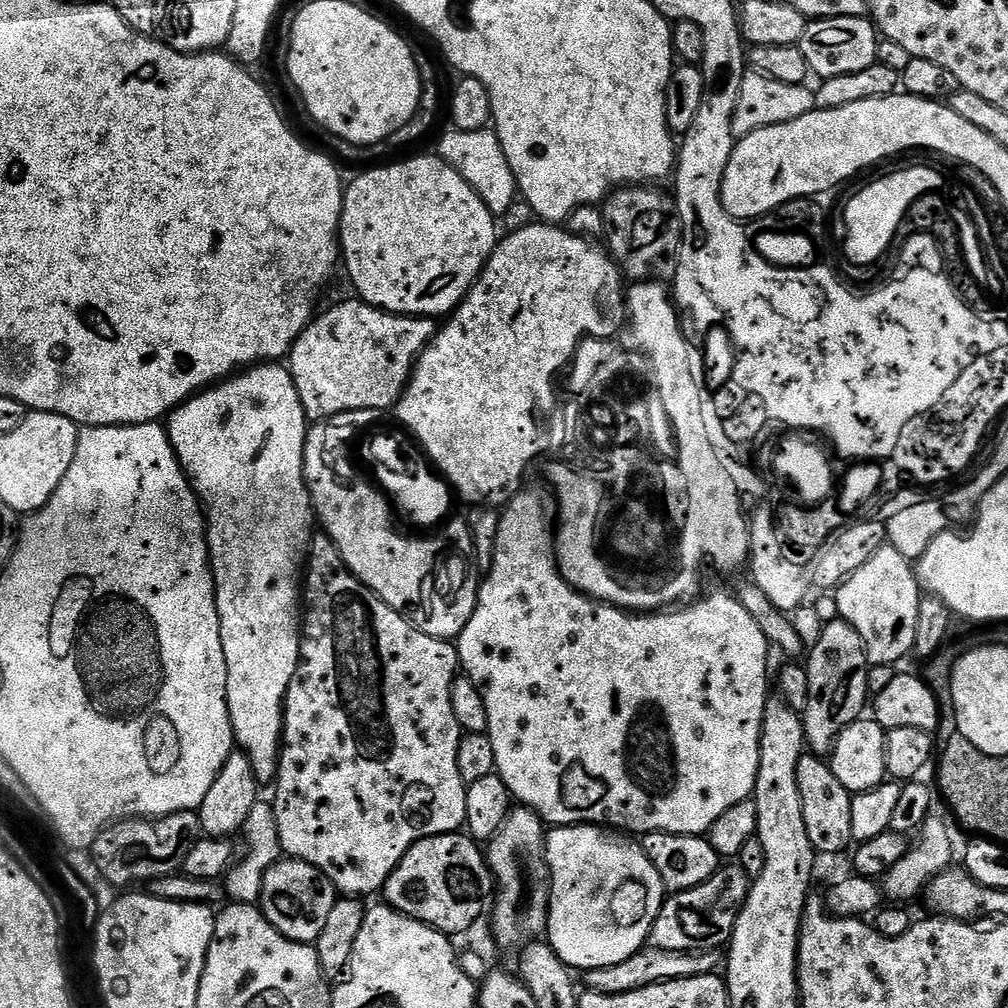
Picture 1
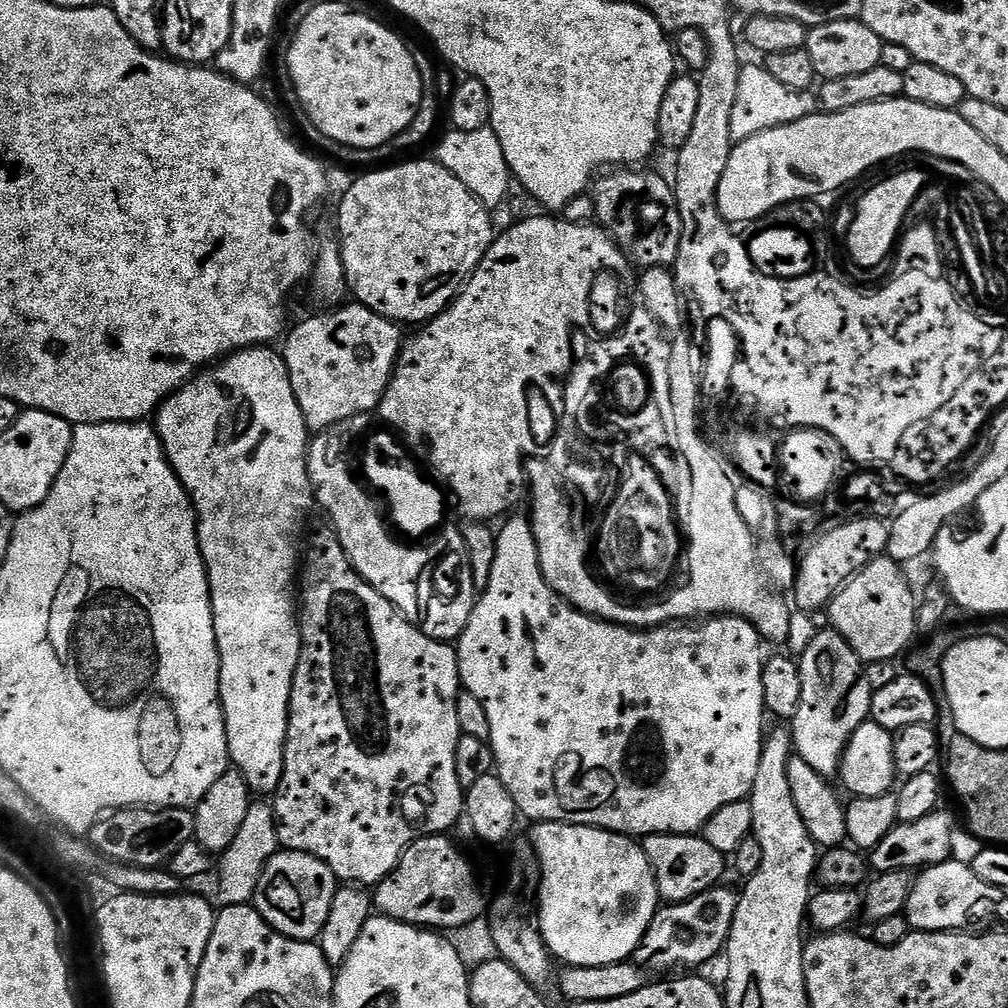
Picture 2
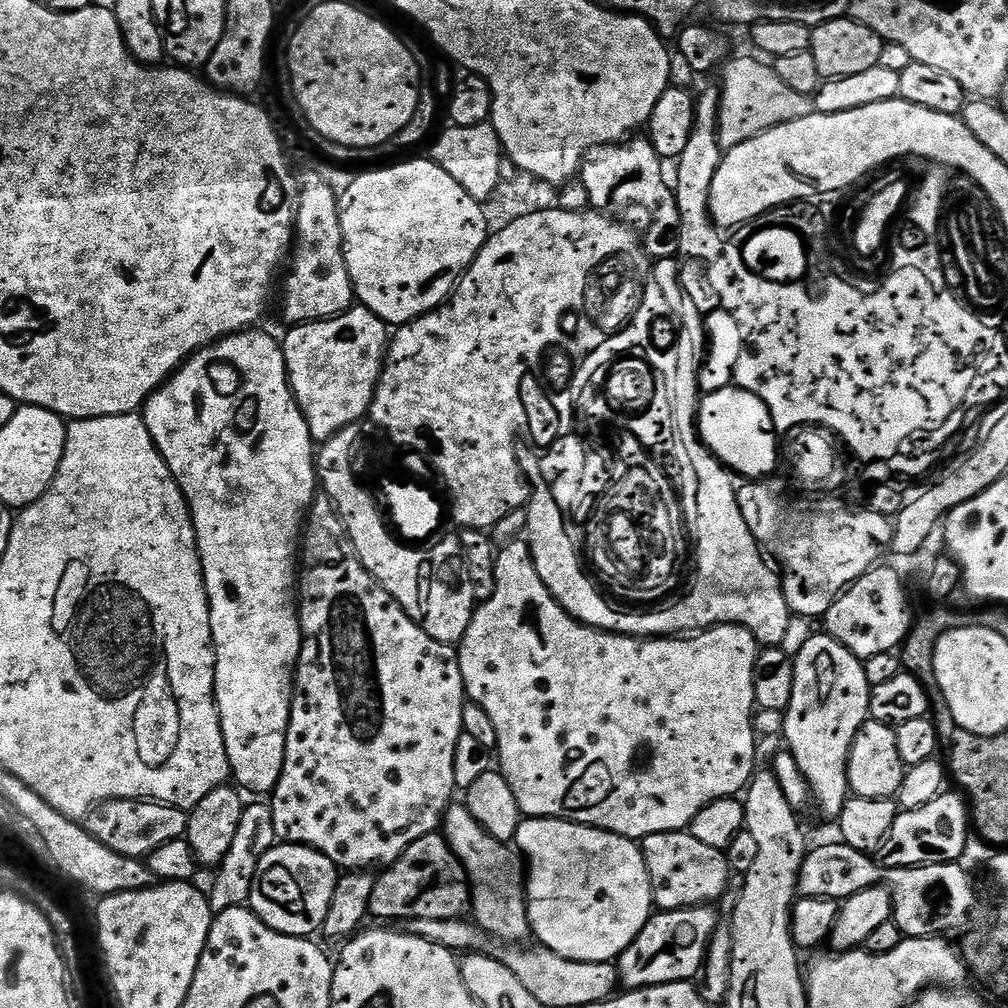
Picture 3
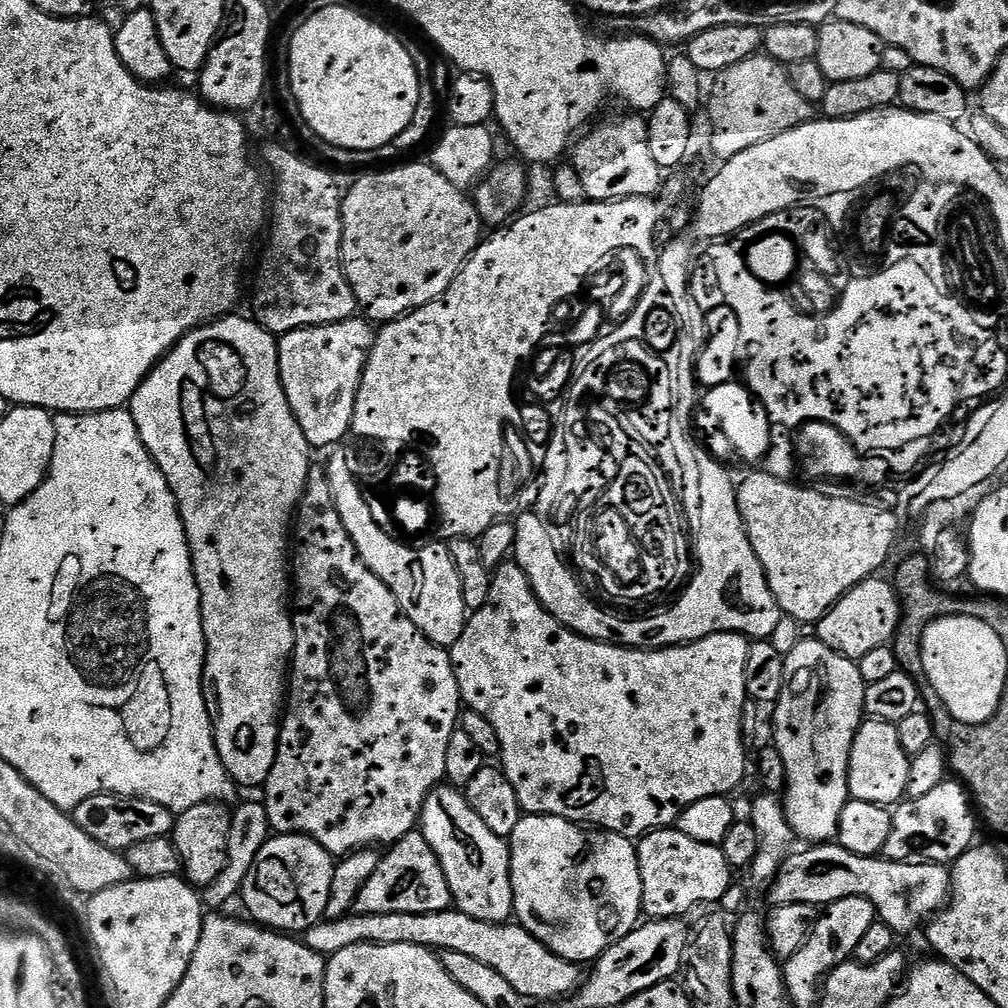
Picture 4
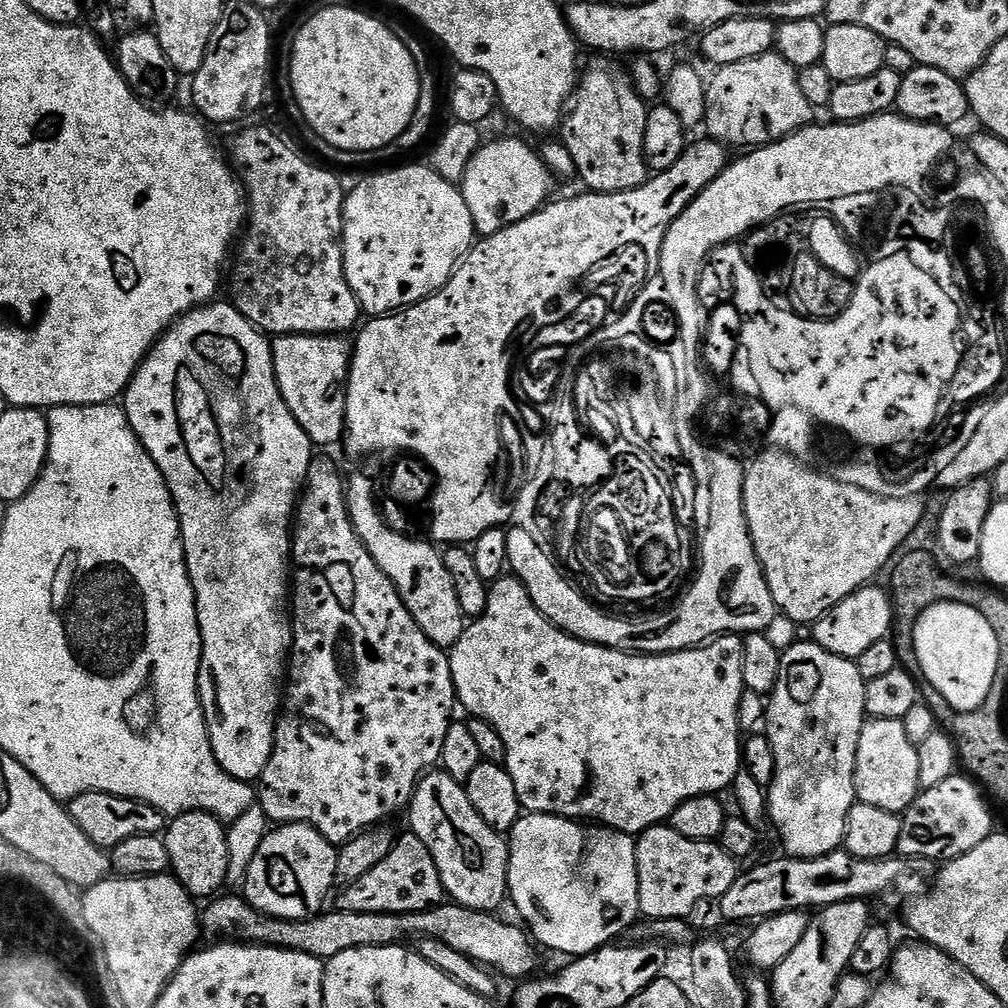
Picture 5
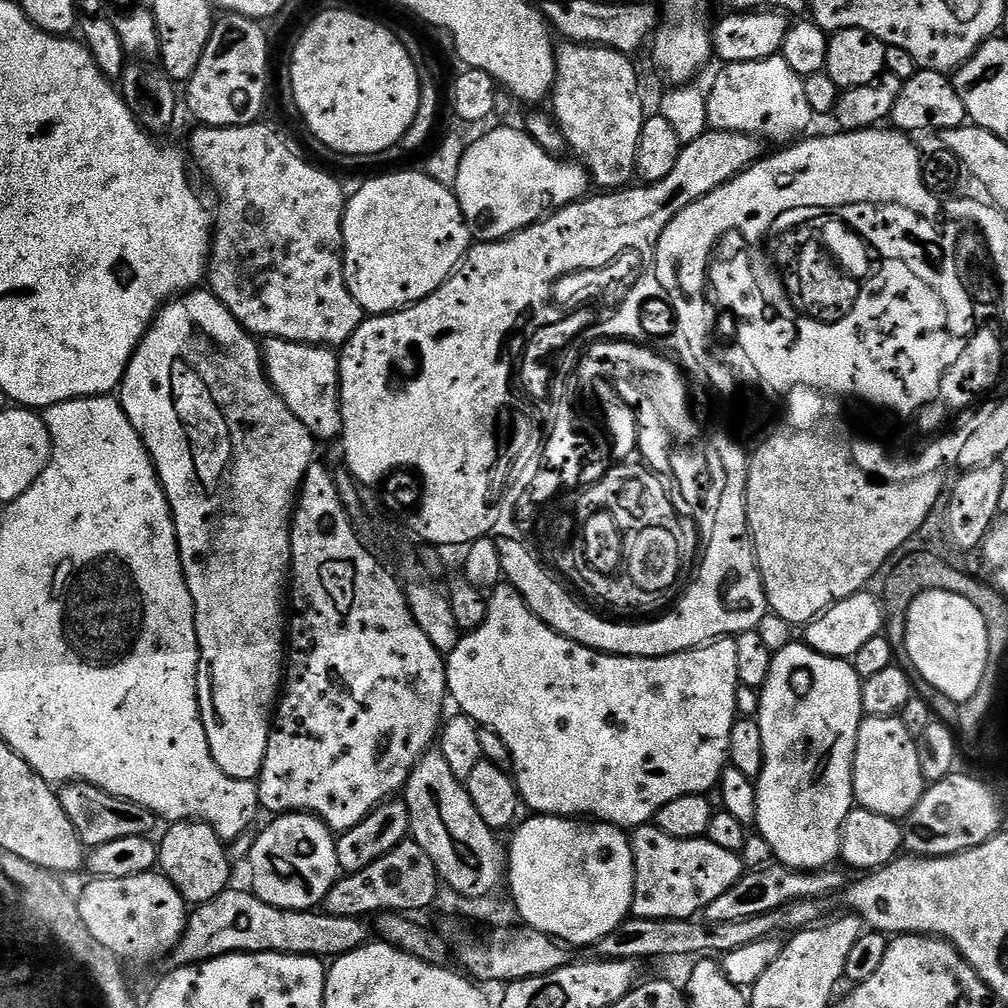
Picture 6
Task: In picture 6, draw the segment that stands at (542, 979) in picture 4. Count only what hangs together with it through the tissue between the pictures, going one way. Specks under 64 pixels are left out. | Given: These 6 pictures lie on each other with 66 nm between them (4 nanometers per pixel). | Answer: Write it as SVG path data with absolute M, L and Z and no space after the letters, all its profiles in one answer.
M229 886L210 902L199 905L189 915L180 941L170 953L172 968L201 964L231 952L277 952L287 956L345 956L363 944L369 943L370 928L363 919L332 916L323 910L282 910L262 902L250 890L244 892Z

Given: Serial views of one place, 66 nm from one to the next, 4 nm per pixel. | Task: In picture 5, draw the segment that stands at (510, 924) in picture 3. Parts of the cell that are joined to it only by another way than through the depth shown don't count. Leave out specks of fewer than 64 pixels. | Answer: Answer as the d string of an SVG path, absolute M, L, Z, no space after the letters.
M428 770L421 776L412 795L412 803L406 809L406 817L410 823L410 831L424 843L426 850L434 858L434 866L438 866L438 874L442 878L445 893L455 903L466 906L470 910L495 913L500 903L505 903L508 896L508 842L501 833L495 832L486 822L482 822L482 814L470 806L470 798L466 794L463 783L443 770Z

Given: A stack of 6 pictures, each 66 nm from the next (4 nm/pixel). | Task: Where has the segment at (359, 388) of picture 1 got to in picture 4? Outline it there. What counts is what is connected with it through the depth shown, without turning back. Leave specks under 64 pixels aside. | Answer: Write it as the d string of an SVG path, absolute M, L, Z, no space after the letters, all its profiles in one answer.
M353 318L333 324L319 324L313 328L299 328L293 332L283 333L279 337L278 366L282 386L286 390L290 410L294 410L298 418L298 426L302 426L302 434L306 434L309 449L331 449L349 435L351 419L354 418L354 402L358 398L358 386L362 382L362 374L373 339L373 325L364 318Z

